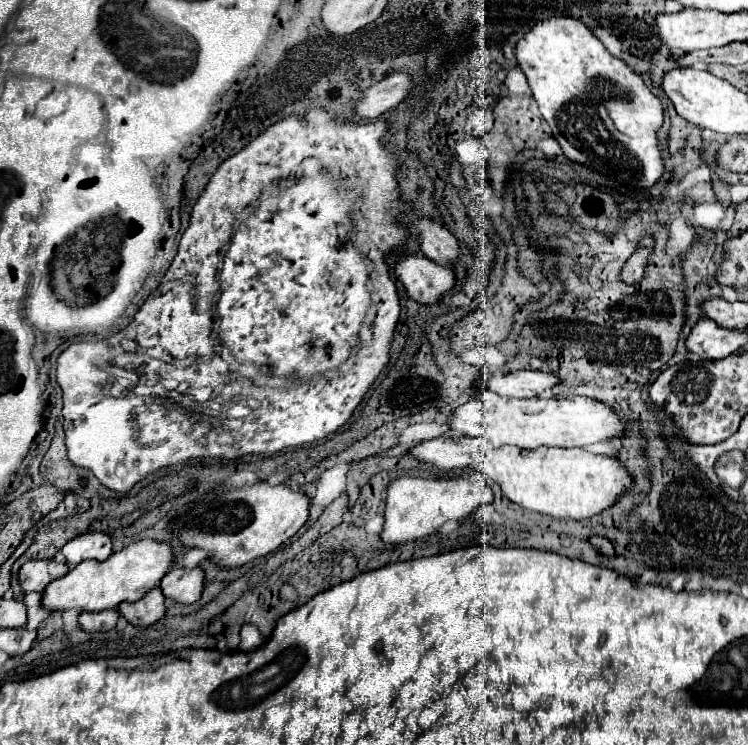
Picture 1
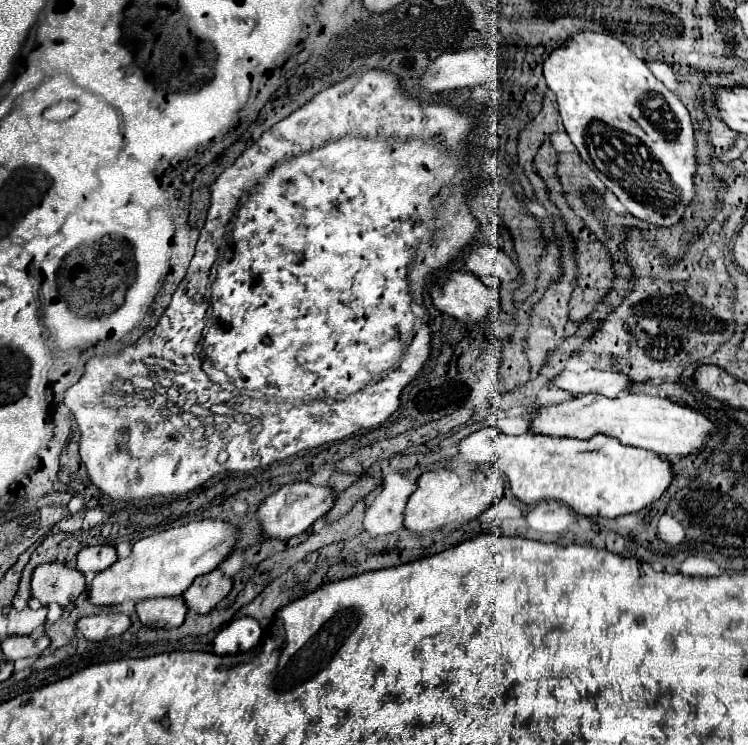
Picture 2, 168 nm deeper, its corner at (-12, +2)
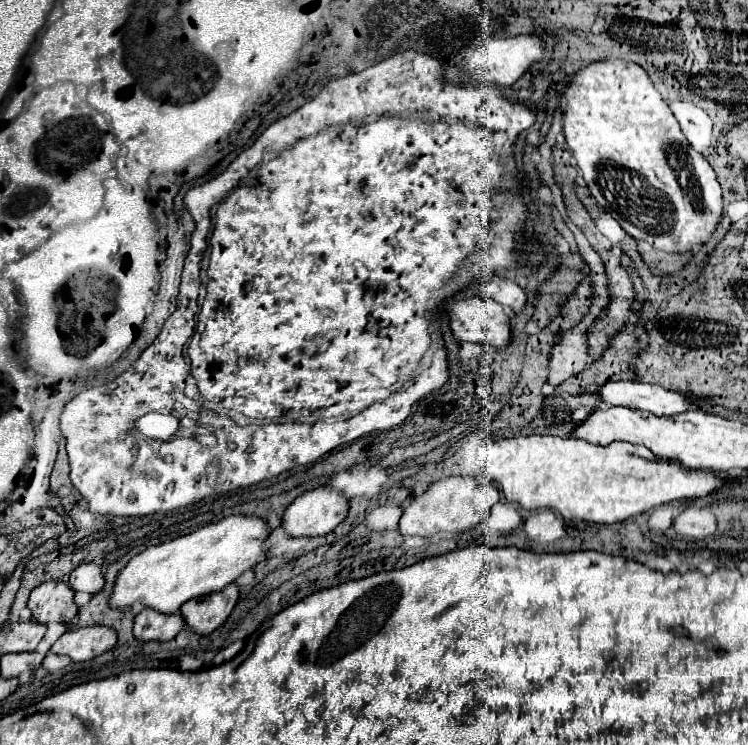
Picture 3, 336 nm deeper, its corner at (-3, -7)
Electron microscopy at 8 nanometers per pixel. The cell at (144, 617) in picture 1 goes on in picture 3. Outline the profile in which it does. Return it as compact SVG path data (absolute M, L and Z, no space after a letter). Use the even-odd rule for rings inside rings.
M147 607L135 617L133 633L139 641L171 641L183 627L181 613L165 615Z

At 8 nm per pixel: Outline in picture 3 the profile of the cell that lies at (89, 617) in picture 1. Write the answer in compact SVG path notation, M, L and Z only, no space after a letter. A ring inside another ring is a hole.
M81 627L75 631L67 631L61 635L55 645L51 647L51 653L55 655L67 655L75 663L89 661L109 649L117 643L117 635L113 629L107 627Z

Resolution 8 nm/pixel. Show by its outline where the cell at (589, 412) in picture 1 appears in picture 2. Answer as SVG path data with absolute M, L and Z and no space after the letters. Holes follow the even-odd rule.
M586 394L554 406L536 408L534 412L530 412L528 432L536 432L542 436L568 436L576 440L588 440L596 434L606 434L616 436L616 440L626 446L658 452L664 458L682 458L700 450L712 428L714 424L700 412L688 406L674 404L666 398L646 394L626 394L618 398Z

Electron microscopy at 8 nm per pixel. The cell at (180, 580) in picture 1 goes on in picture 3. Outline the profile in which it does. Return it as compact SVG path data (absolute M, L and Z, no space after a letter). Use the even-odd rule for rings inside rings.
M231 583L219 593L187 601L181 607L181 615L189 629L193 629L199 635L211 635L231 615L233 607L237 605L237 599L239 587Z

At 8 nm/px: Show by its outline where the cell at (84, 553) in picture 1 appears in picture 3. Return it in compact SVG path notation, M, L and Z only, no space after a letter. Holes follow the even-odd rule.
M83 563L79 565L71 577L69 577L69 585L73 591L85 591L85 593L99 593L105 585L105 579L103 579L103 571L99 565L95 563Z

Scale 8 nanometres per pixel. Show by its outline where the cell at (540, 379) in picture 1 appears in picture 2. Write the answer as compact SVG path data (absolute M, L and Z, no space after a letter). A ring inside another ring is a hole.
M586 370L586 372L560 372L554 380L552 386L560 390L568 390L570 394L604 394L608 398L622 396L628 392L630 380L622 374L614 372L600 372L600 370Z

